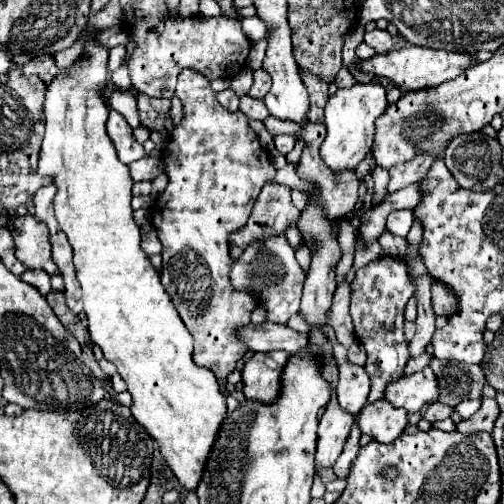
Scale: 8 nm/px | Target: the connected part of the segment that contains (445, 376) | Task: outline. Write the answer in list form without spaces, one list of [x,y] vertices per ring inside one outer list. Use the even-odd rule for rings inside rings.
[[[433,358],[429,366],[439,380],[439,402],[457,406],[465,398],[481,398],[481,390],[485,384],[485,374],[481,366],[439,358]]]

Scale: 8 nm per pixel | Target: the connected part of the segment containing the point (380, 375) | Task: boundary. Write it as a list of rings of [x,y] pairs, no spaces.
[[[381,257],[355,274],[355,280],[351,284],[351,318],[355,326],[355,338],[367,350],[365,370],[371,378],[371,392],[367,404],[373,404],[383,398],[387,384],[403,374],[403,368],[409,360],[407,338],[403,334],[403,310],[413,292],[415,284],[407,274],[407,264],[399,258]]]

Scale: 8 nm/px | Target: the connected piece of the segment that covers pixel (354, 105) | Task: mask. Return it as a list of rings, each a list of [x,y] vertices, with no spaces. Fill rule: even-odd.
[[[357,82],[355,86],[347,90],[337,90],[325,106],[325,126],[327,126],[327,138],[321,144],[321,158],[331,170],[345,170],[355,168],[365,154],[371,150],[373,144],[373,132],[375,132],[375,120],[385,112],[387,108],[387,92],[379,82]]]

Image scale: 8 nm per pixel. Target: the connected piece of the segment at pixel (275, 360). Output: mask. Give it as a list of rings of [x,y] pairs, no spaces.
[[[273,350],[273,352],[257,352],[253,354],[243,368],[243,394],[247,400],[257,400],[261,404],[271,404],[275,396],[279,396],[279,386],[281,386],[281,372],[283,366],[291,354],[283,354],[283,350]]]

